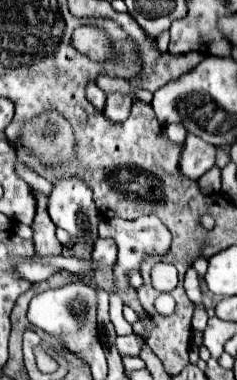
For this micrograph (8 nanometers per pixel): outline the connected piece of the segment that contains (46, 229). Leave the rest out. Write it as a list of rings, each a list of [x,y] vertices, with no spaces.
[[[33,189],[33,197],[37,201],[37,213],[35,213],[35,221],[33,221],[33,241],[37,247],[35,257],[45,257],[45,255],[59,255],[61,253],[61,243],[55,237],[55,223],[51,221],[49,213],[47,213],[47,197],[39,191]]]

